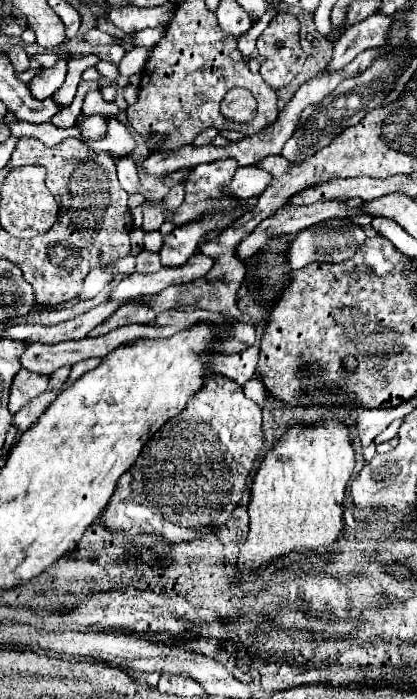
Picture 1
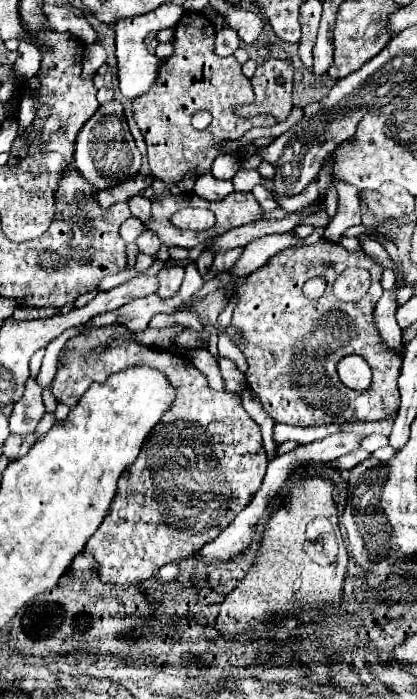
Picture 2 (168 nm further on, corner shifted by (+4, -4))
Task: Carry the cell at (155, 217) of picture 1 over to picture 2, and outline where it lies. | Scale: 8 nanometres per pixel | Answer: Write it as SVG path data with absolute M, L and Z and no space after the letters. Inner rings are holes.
M147 230L147 232L143 232L143 234L137 238L137 246L139 246L141 252L155 256L157 250L159 250L159 246L161 246L161 240L157 240L157 234L155 234L155 232L149 232L149 230Z

